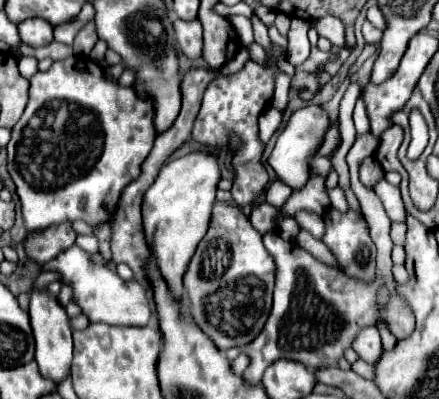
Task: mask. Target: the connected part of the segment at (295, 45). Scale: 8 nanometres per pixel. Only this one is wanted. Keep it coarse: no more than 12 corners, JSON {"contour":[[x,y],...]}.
{"contour":[[292,18],[288,62],[302,64],[310,54],[310,22]]}

